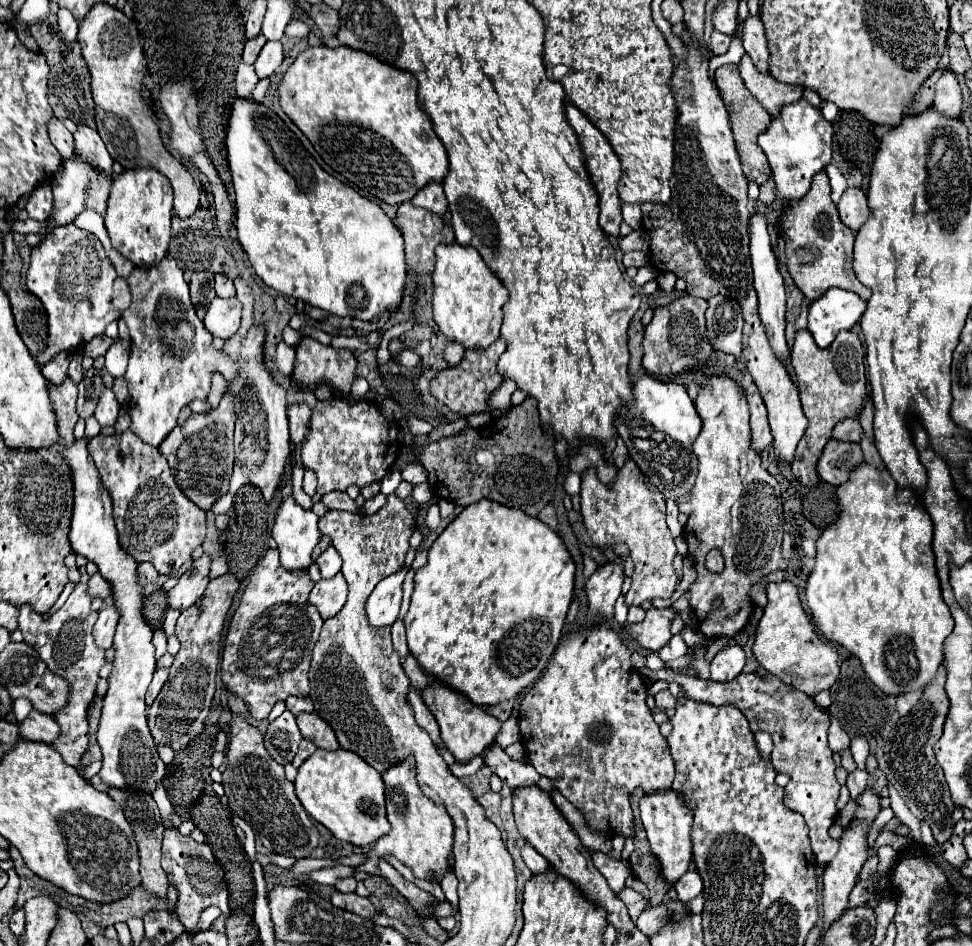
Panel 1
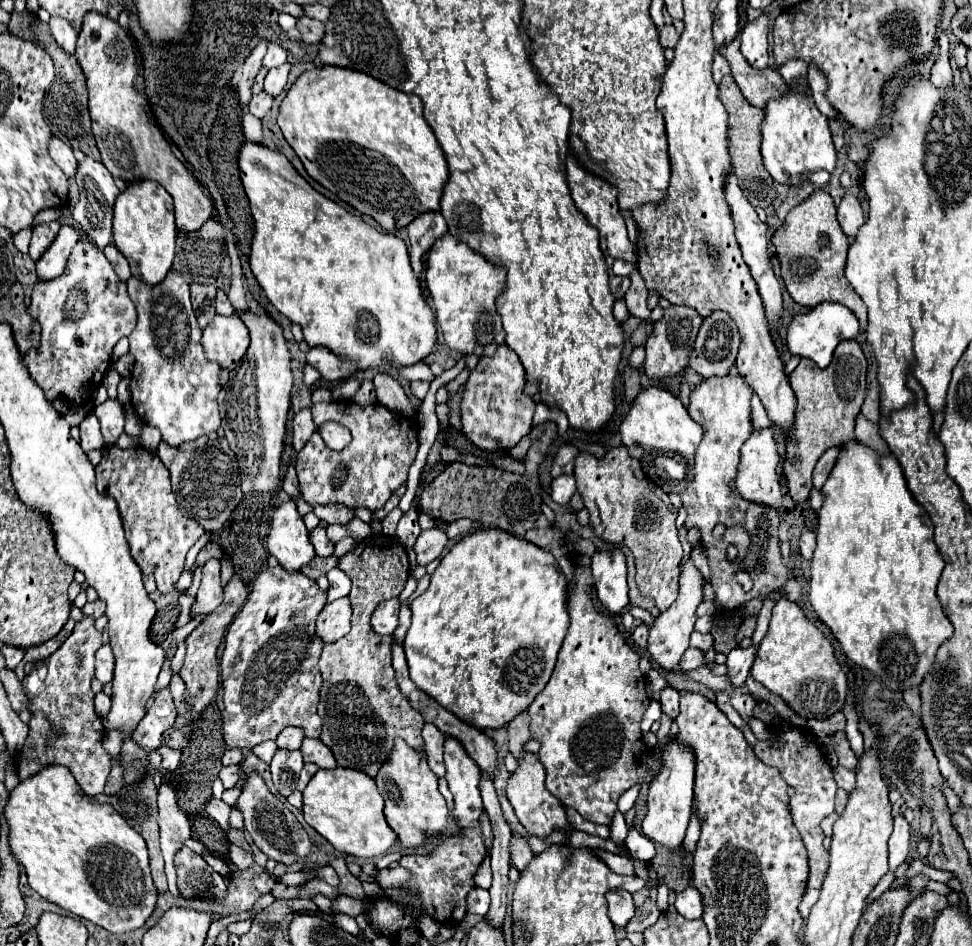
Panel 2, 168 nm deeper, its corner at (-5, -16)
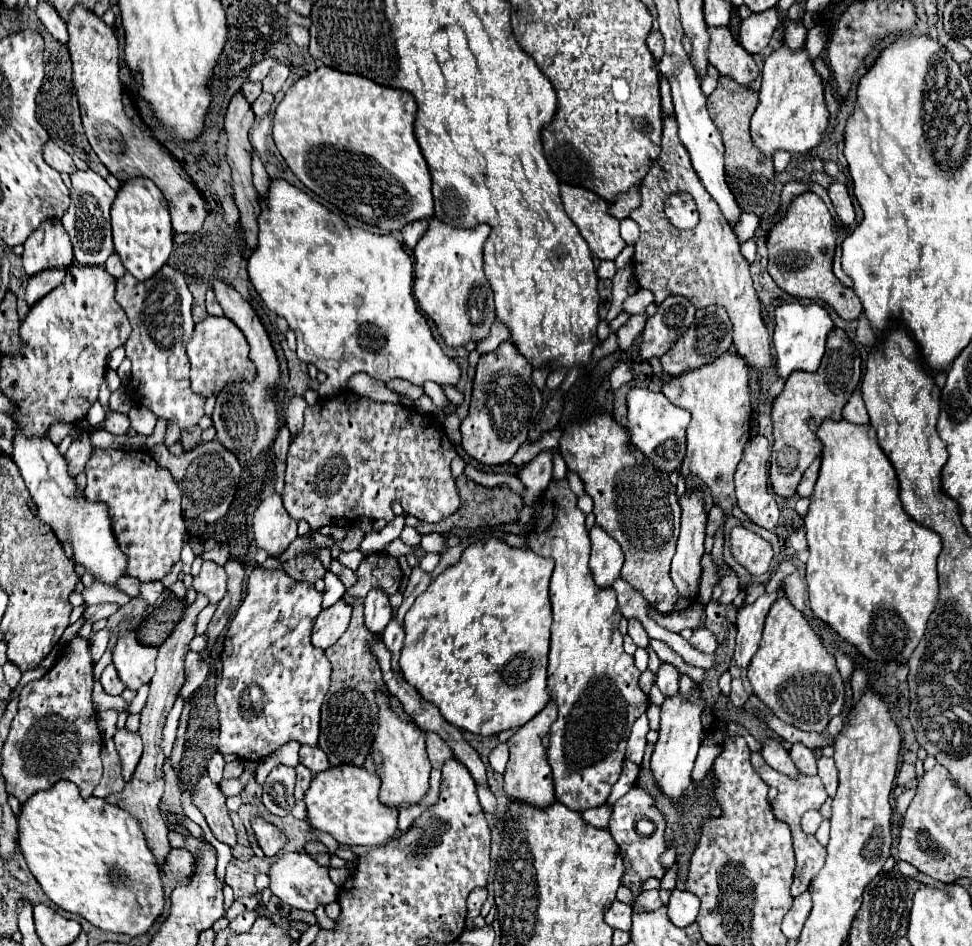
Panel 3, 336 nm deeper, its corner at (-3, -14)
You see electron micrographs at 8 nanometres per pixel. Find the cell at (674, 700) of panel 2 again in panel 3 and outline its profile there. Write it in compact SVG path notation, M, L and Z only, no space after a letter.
M661 664L659 672L657 672L657 686L663 692L663 696L675 694L679 690L679 672L677 672L677 668L671 666L671 664Z

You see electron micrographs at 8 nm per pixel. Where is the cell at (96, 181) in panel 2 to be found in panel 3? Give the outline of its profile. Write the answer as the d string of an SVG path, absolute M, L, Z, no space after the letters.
M77 170L71 176L71 184L73 184L71 206L67 214L61 218L61 222L71 236L75 262L81 266L103 266L105 260L113 254L109 208L115 198L115 190L111 190L109 184L93 170Z

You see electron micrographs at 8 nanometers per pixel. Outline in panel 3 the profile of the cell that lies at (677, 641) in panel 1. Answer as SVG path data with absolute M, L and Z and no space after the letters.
M705 626L693 630L693 636L689 638L689 644L693 648L705 652L705 654L711 654L711 652L717 650L717 638L715 638L715 634L709 628L705 628Z

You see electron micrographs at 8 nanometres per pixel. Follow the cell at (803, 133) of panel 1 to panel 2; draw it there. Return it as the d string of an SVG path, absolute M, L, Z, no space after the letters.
M789 90L787 96L769 100L765 108L765 120L761 126L761 156L767 172L773 180L785 186L803 186L807 180L805 174L815 170L833 172L837 166L837 150L831 140L831 130L827 116L823 116L813 98Z

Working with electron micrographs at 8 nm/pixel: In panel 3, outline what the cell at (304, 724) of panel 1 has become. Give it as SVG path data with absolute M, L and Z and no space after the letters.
M301 746L301 752L299 752L299 762L303 764L303 766L307 766L313 774L317 774L317 772L323 772L323 770L327 770L329 768L329 762L327 762L327 758L325 758L325 752L321 750L321 748L317 748L317 746Z

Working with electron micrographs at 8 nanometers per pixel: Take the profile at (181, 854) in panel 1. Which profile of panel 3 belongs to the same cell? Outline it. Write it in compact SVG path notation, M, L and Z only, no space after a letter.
M171 848L161 870L167 878L187 882L189 874L193 874L193 854L185 848Z

